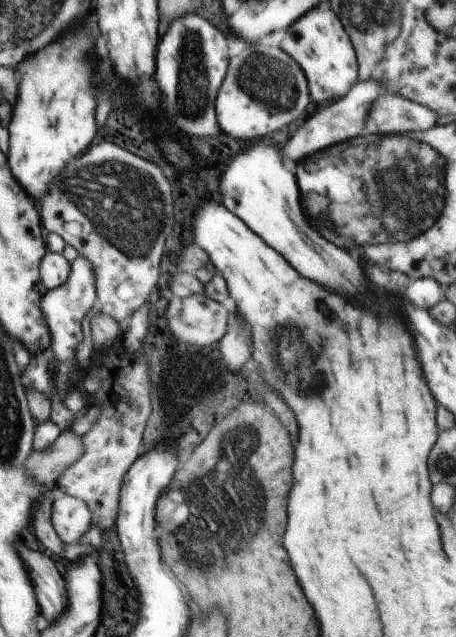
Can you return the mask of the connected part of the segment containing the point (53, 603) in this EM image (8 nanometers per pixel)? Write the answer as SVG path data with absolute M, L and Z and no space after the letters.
M16 543L16 551L20 553L28 569L28 575L32 577L44 617L48 621L56 619L62 613L62 605L66 601L61 564L52 556L44 555L40 551L32 551L22 543Z

